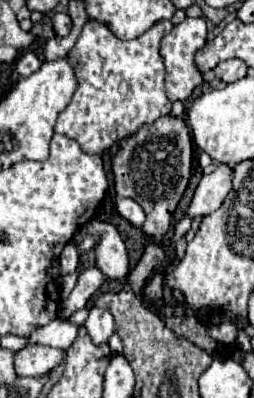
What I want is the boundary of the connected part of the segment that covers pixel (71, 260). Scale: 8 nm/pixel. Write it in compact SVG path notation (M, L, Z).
M68 243L59 256L59 277L68 272L75 272L79 263L80 254L73 243Z

